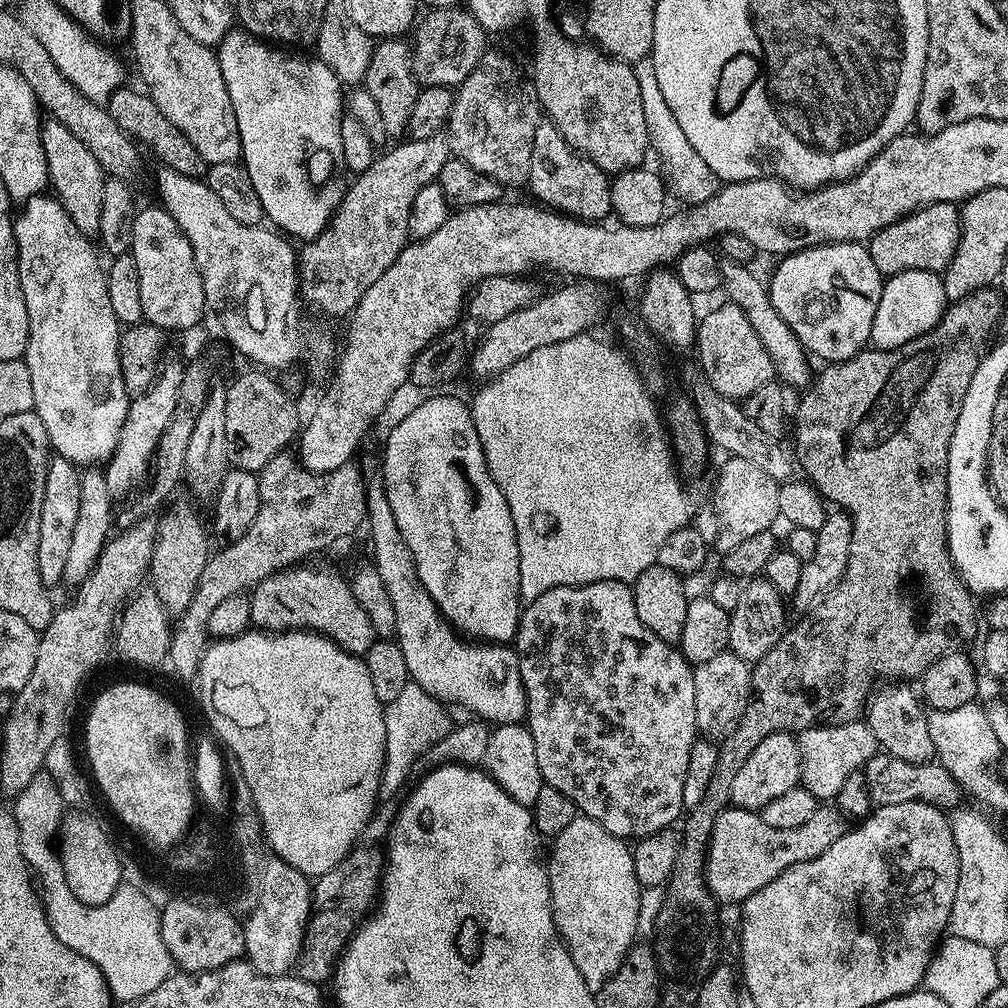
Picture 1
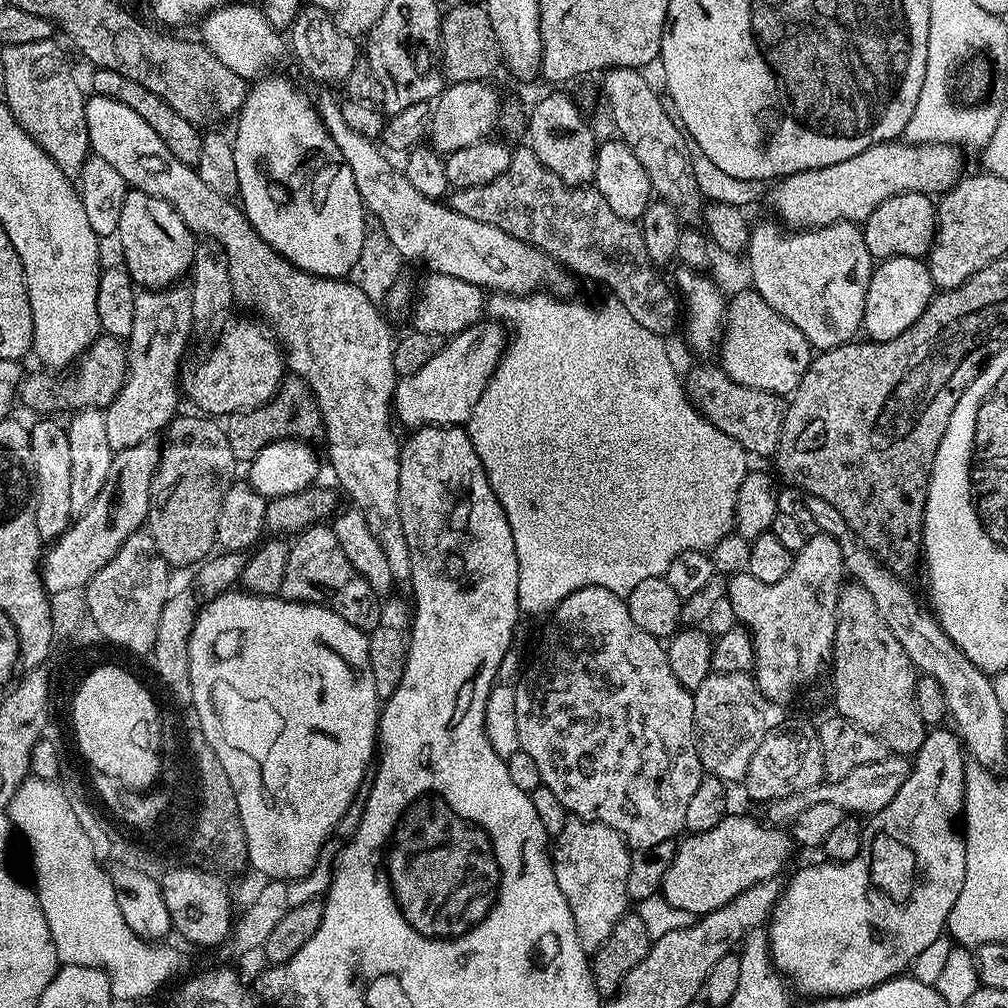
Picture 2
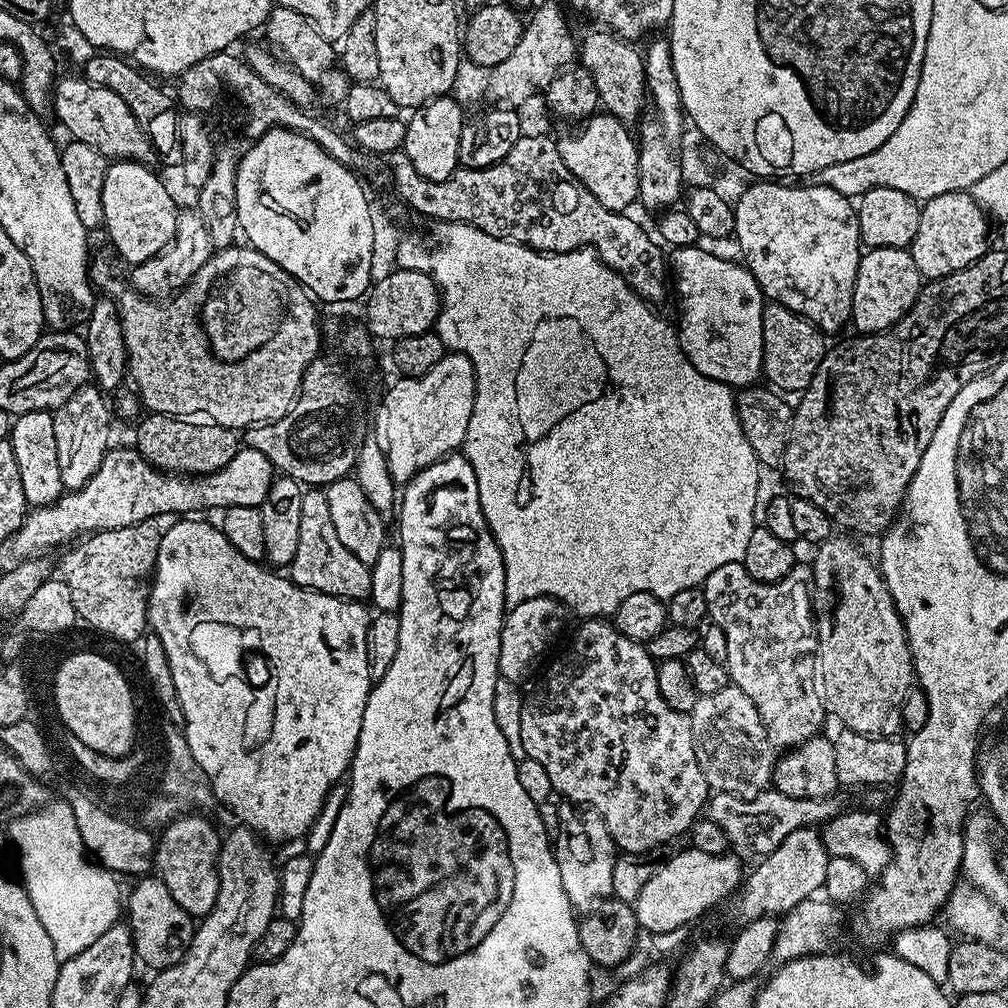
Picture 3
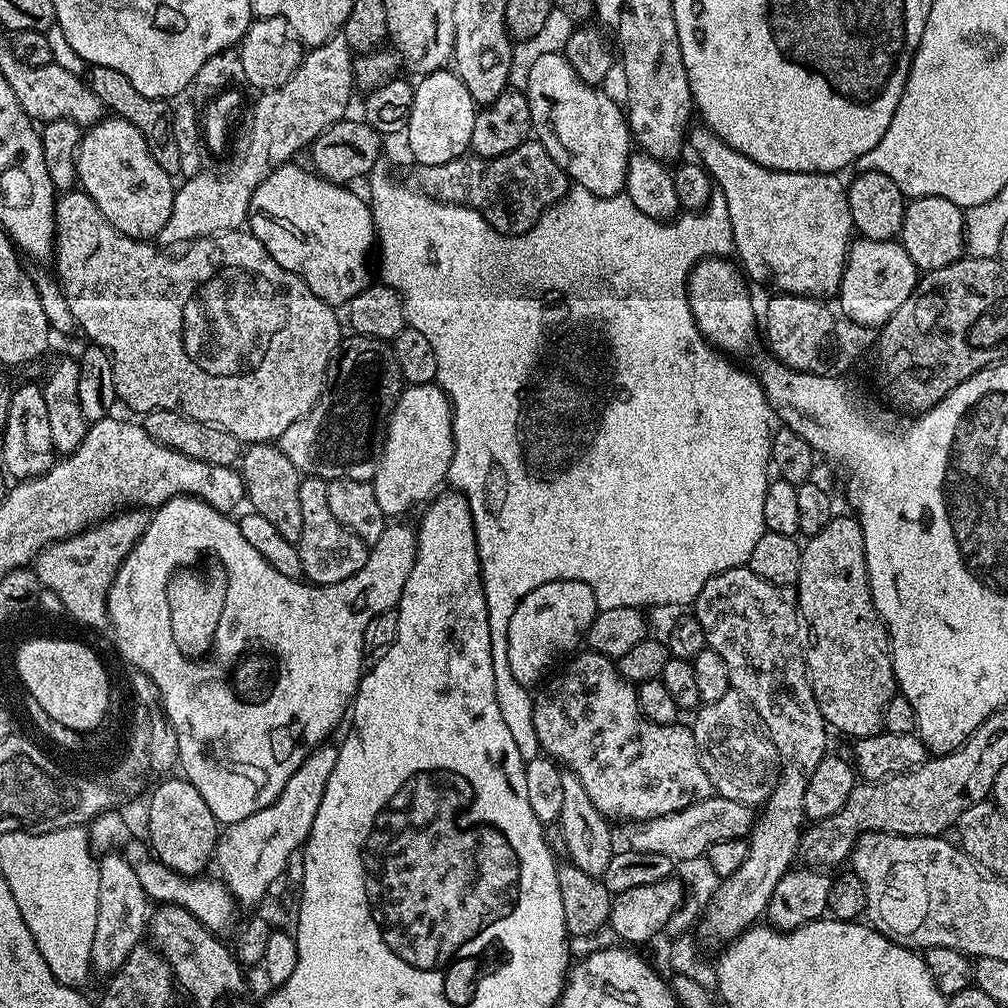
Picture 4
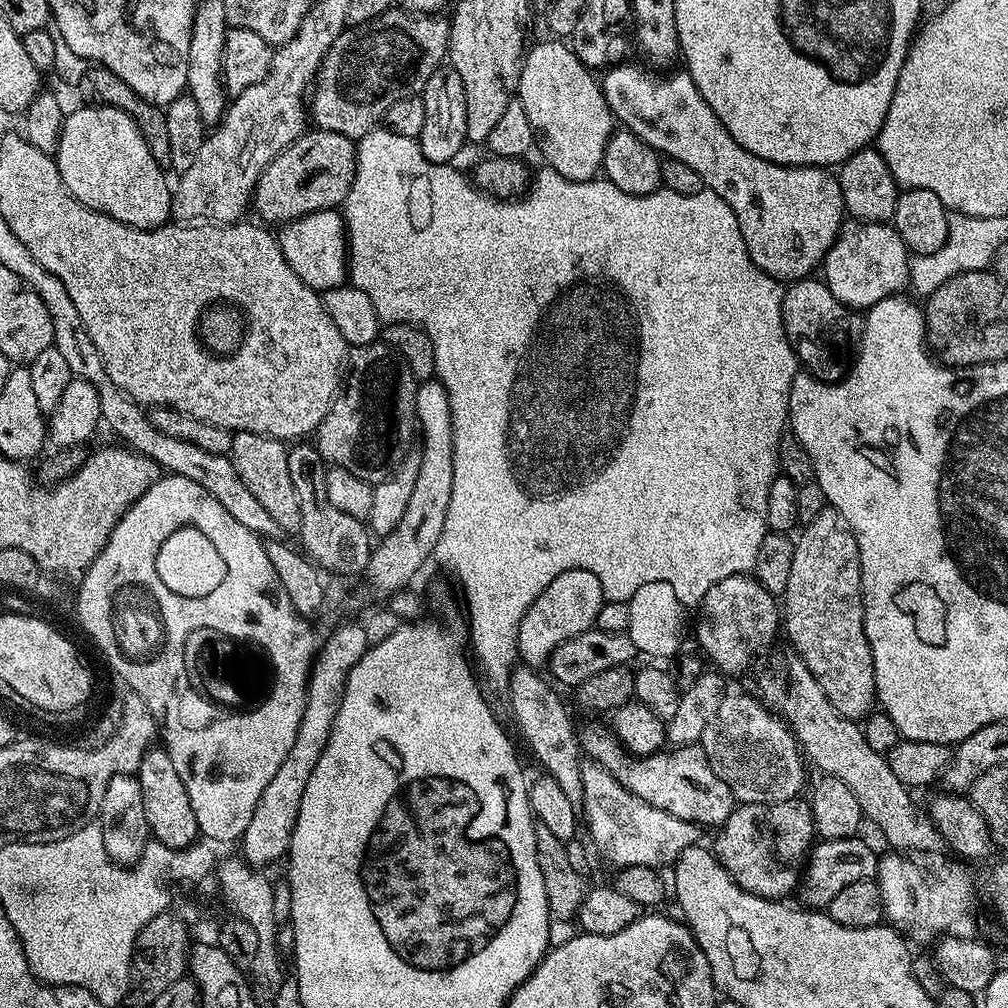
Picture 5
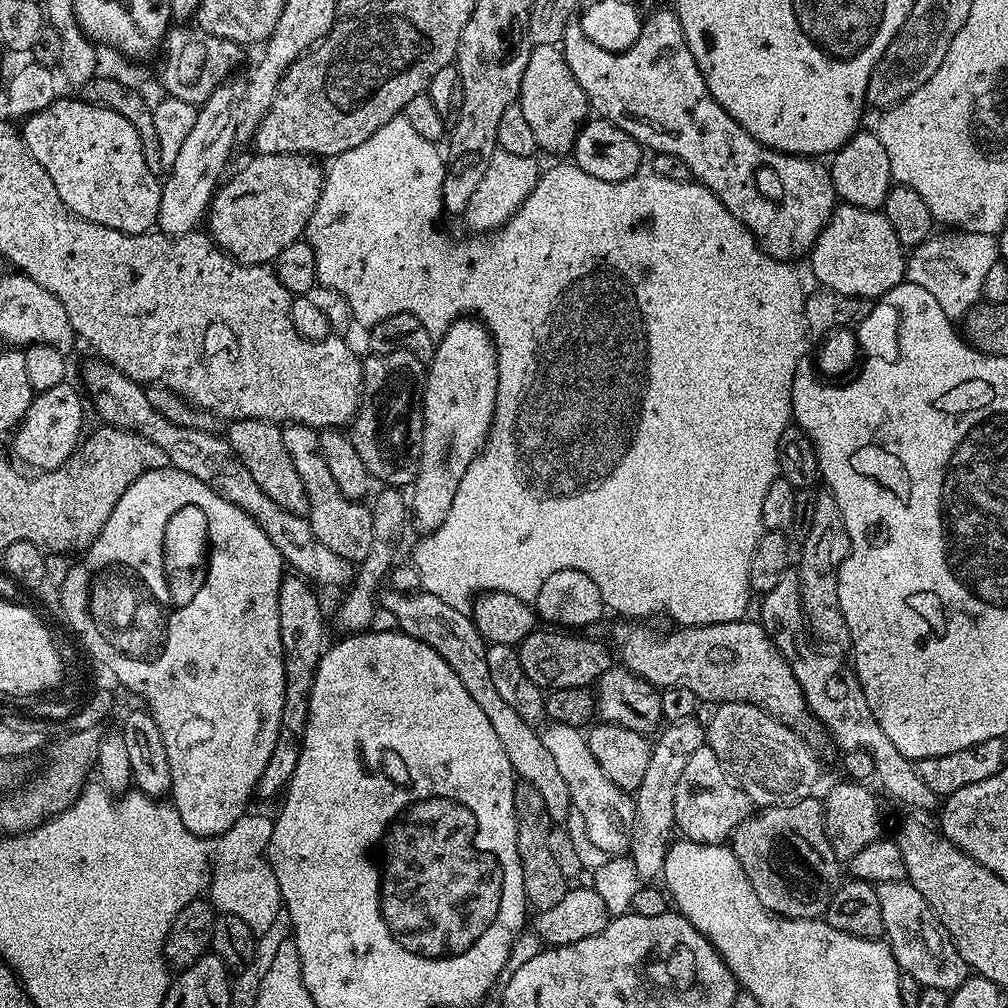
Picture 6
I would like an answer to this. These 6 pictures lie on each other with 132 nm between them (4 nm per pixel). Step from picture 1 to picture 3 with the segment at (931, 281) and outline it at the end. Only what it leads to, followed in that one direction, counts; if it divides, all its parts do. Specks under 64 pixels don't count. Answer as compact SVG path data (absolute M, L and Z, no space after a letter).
M869 248L860 257L860 265L858 266L858 278L854 278L854 298L852 299L852 318L850 321L851 327L856 327L855 330L860 334L871 334L873 332L885 332L887 328L893 328L895 324L910 310L910 306L914 306L914 302L918 298L922 287L922 277L918 266L914 266L914 258L908 248Z

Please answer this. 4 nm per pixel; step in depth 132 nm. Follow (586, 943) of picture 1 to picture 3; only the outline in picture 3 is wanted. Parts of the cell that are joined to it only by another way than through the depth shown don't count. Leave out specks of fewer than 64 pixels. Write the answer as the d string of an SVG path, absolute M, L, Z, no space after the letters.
M568 802L561 803L559 809L560 837L554 844L558 870L562 874L562 886L566 890L566 898L570 898L573 909L591 910L600 901L612 896L614 862L618 849L598 813L581 810Z

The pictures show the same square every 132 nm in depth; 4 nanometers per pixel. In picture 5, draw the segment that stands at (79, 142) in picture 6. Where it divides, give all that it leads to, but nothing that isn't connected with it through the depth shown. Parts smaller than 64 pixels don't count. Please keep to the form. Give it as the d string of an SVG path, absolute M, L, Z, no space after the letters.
M80 106L84 108L76 108L67 113L64 118L64 125L60 131L60 141L54 153L54 159L58 166L58 174L62 174L62 182L66 182L66 190L70 190L70 194L78 202L82 202L90 210L106 214L110 218L114 218L118 222L130 225L131 228L162 228L169 223L172 216L172 193L170 180L166 177L165 169L158 166L158 162L154 162L154 154L150 154L150 146L146 146L146 138L142 138L142 134L138 130L138 126L134 126L132 119L117 108L105 108L103 106Z

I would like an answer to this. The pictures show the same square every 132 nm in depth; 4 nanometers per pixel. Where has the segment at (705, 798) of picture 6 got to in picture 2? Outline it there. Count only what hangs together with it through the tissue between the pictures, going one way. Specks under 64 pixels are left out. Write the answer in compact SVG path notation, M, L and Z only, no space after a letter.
M586 586L582 590L574 590L574 594L567 596L557 608L552 609L547 620L544 637L536 648L536 657L529 664L527 661L526 667L519 673L514 684L517 698L515 713L519 751L530 754L530 758L534 758L534 766L538 766L541 785L554 790L558 802L562 802L564 809L573 817L581 820L596 820L599 824L610 826L636 850L658 846L658 842L679 837L685 831L684 823L690 798L694 798L694 790L698 790L698 782L706 773L700 767L696 749L694 695L689 689L681 686L678 678L674 678L674 670L670 670L665 645L657 637L646 634L646 630L638 630L638 626L634 626L634 618L630 618L625 597L616 596L602 586Z

